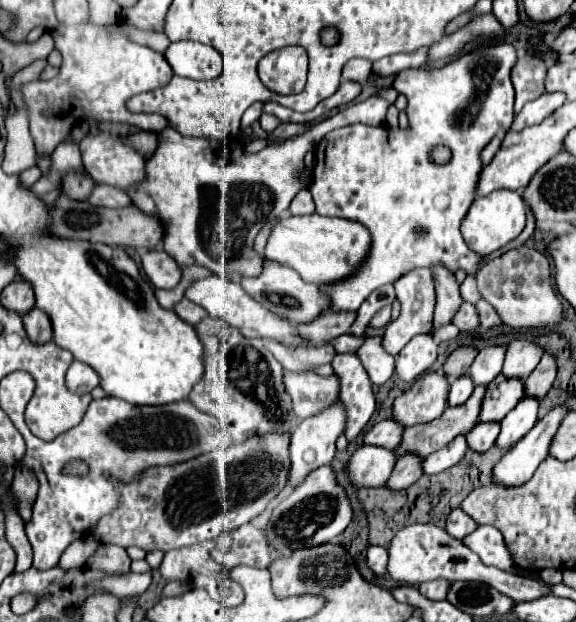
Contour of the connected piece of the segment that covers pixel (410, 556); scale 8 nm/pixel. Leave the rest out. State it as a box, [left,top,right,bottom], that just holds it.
[386,523,548,603]

